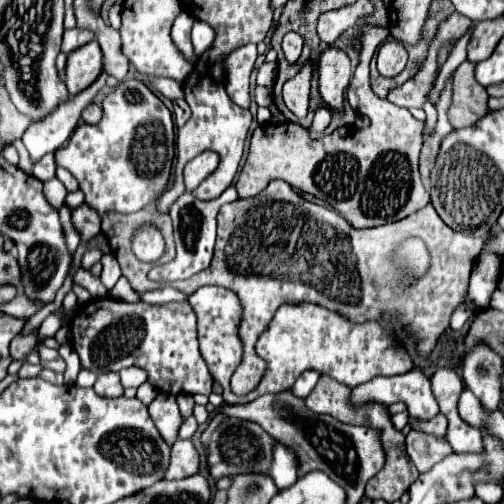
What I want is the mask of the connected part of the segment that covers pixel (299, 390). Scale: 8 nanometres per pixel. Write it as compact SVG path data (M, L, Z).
M307 370L307 372L303 372L303 374L297 378L297 382L293 384L293 394L305 398L305 396L315 388L317 378L319 378L319 374L317 374L315 370Z

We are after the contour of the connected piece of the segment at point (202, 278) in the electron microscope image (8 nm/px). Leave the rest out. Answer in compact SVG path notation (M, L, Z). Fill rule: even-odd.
M271 180L261 194L235 200L219 210L217 244L211 268L187 280L159 284L147 280L147 272L153 268L153 264L143 264L131 254L131 230L141 222L153 222L161 228L167 242L167 252L159 264L173 260L171 218L169 214L161 214L157 210L159 198L161 196L133 214L107 212L101 222L101 232L107 236L109 246L133 290L141 292L171 286L183 294L189 294L199 286L215 284L237 294L241 304L239 338L243 342L243 360L231 377L230 387L238 396L251 392L265 372L265 362L257 356L255 342L263 330L267 330L275 312L283 304L319 304L345 316L349 322L363 324L373 320L385 326L389 332L395 332L397 322L415 338L417 356L429 358L431 348L437 346L439 336L449 326L451 312L463 302L469 274L483 244L483 238L455 232L443 224L433 204L427 204L421 212L415 212L401 222L359 230L335 210L303 200L287 182ZM405 236L421 238L431 254L427 274L414 285L407 285L403 269L389 262L389 256L397 244L396 238Z

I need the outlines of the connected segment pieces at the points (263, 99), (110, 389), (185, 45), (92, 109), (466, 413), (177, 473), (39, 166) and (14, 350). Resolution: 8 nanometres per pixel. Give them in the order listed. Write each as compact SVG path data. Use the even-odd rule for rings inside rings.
M256 86L254 91L254 101L258 106L267 107L273 102L270 90L267 87Z
M101 374L93 386L93 390L99 394L99 396L105 396L105 398L117 398L123 394L123 388L121 388L121 382L119 382L119 374Z
M181 14L177 20L175 20L175 24L173 24L173 30L171 30L171 38L173 38L173 42L175 42L175 46L179 48L179 52L195 66L197 64L197 60L199 60L199 56L195 54L195 50L193 50L193 44L191 44L191 26L193 26L193 16L189 16L189 14Z
M89 104L89 106L83 110L81 118L85 120L85 124L97 124L97 122L101 120L101 108L99 108L97 104Z
M467 388L463 390L463 394L459 398L459 414L465 422L469 422L471 426L477 426L477 428L483 424L483 418L485 418L485 416L481 416L481 406L477 404L477 398Z
M177 438L175 444L171 446L171 460L165 472L165 480L179 480L193 476L199 466L199 454L193 448L191 440Z
M53 154L43 156L43 158L33 166L33 176L39 178L41 182L51 180L51 178L55 178L55 168L57 168L57 166L53 164Z
M33 330L29 334L17 334L9 346L11 358L13 360L27 360L27 356L33 352L35 344L37 344L37 330Z

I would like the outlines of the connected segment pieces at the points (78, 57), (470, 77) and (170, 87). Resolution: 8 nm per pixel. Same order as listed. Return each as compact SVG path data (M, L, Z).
M93 40L67 58L65 84L69 94L77 96L85 88L89 88L101 72L103 72L103 52L99 44Z
M469 60L463 62L455 70L453 78L453 102L447 110L449 124L459 130L473 126L479 118L483 118L489 108L487 108L487 90L475 80L475 64Z
M153 80L151 82L165 98L169 98L169 100L177 100L177 98L183 98L183 88L181 88L181 84L177 84L175 80Z

